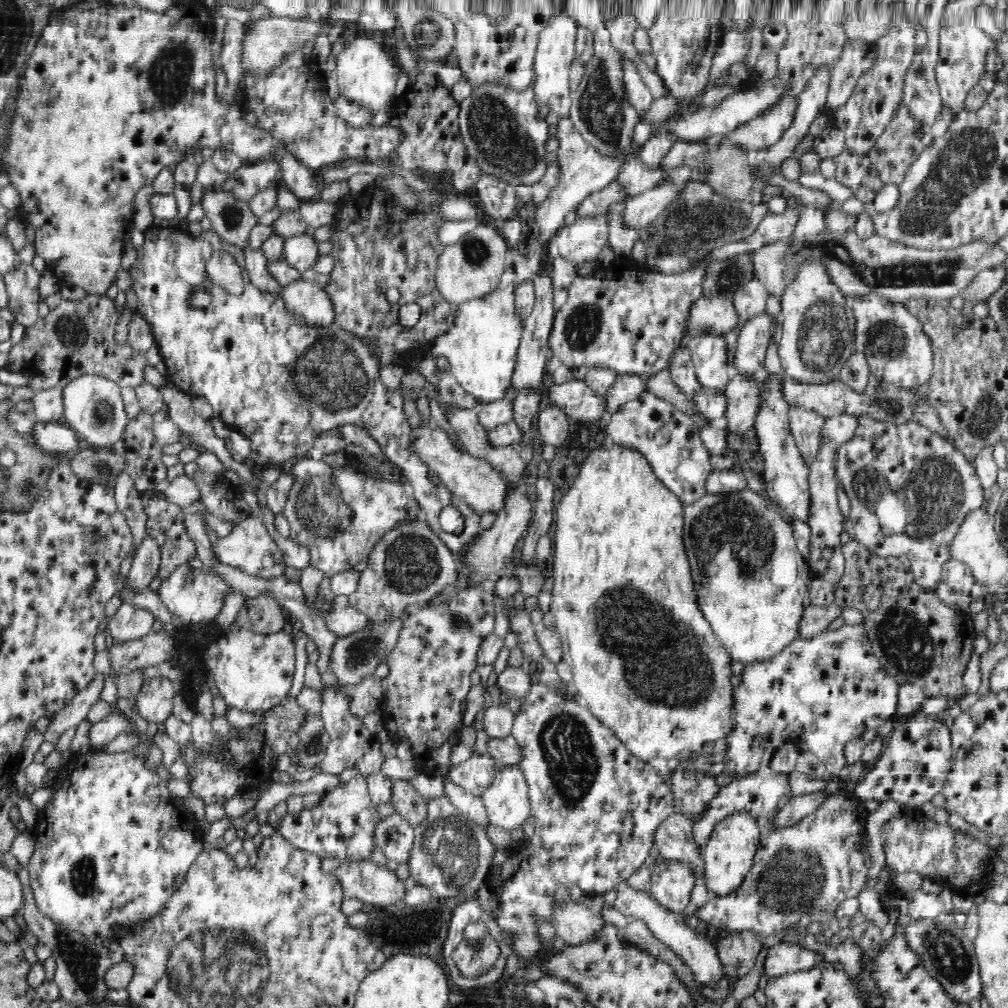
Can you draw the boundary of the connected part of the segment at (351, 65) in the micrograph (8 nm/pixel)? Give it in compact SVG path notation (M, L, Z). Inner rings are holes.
M360 37L350 42L336 58L336 69L339 94L377 112L384 110L386 104L395 98L394 91L400 65L384 49L384 43L378 43L372 37Z

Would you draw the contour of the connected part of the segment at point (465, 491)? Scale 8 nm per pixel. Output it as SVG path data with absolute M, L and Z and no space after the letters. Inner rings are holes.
M418 426L412 428L409 434L409 447L407 448L417 459L427 466L427 469L436 474L442 485L459 497L464 503L470 505L478 515L486 511L497 512L506 500L508 494L508 483L502 479L491 466L480 458L472 456L470 453L462 453L456 450L456 446L450 441L450 435L438 427Z

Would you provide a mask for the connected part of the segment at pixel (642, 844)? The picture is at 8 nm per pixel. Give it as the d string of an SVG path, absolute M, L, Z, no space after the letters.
M532 682L520 712L515 714L512 735L524 751L524 760L518 765L528 783L535 833L508 857L494 850L494 866L487 884L498 899L500 912L495 919L500 931L510 934L511 950L525 965L533 962L543 948L536 922L549 922L557 888L566 887L570 891L578 887L584 894L618 892L624 888L628 878L642 867L651 855L650 850L656 847L657 828L677 811L677 807L659 771L634 756L580 701L563 700L553 690Z

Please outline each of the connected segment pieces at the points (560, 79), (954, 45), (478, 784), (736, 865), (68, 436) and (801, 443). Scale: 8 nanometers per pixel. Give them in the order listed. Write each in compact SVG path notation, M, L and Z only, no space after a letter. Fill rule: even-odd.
M560 12L544 28L537 42L533 58L533 81L531 92L534 95L535 103L541 107L546 106L548 110L556 112L559 117L568 117L571 107L571 94L568 88L568 68L574 60L574 39L576 24L568 18L568 14Z
M956 21L939 30L939 56L935 68L935 75L945 108L954 115L964 110L967 92L980 80L986 70L986 56L990 50L996 48L996 42L990 38L985 29L975 23Z
M474 753L459 765L450 767L443 778L470 794L480 796L492 782L497 766L496 761L488 753L484 755Z
M737 810L736 812L730 813L714 826L714 830L712 830L708 842L702 846L703 858L705 861L704 878L710 896L725 896L732 894L732 892L740 886L744 877L752 868L763 829L764 828L760 828L758 819L748 810Z
M63 421L42 423L37 422L34 430L34 439L46 451L57 453L75 452L80 448L80 440L76 432Z
M789 406L788 417L789 426L791 433L794 435L796 445L798 445L804 460L810 464L816 458L816 455L820 452L820 442L822 441L820 430L822 430L825 417L820 415L818 412L807 410L806 408L800 406Z

